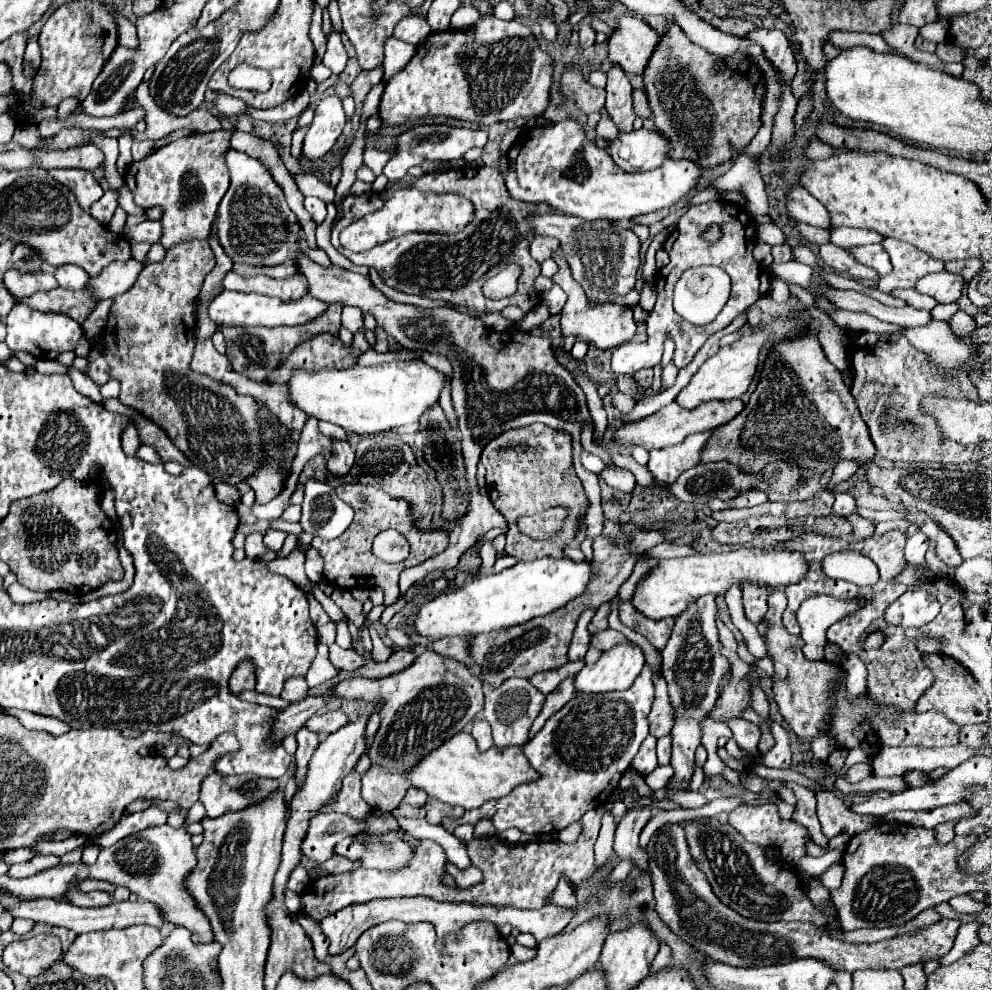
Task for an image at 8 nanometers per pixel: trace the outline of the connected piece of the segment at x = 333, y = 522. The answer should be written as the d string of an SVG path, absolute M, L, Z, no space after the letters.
M315 477L305 483L305 499L303 499L303 531L323 537L335 539L339 537L353 521L353 509L343 503L335 489Z

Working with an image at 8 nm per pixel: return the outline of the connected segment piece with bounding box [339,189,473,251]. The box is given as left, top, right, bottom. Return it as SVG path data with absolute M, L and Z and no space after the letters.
M403 189L395 193L385 205L353 221L347 229L341 231L341 245L349 251L367 251L375 245L381 245L393 237L405 235L409 231L433 231L433 233L457 233L461 231L473 217L473 205L455 193L423 193L417 189Z

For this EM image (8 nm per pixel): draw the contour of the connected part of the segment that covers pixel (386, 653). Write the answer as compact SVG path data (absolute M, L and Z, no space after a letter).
M369 627L369 631L371 631L371 639L373 639L373 661L375 661L375 663L387 661L387 659L391 657L393 649L387 647L387 645L379 639L379 635L377 635L377 631L375 631L373 627Z

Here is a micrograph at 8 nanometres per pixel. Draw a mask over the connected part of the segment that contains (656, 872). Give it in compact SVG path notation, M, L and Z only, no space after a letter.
M667 823L661 829L655 831L655 835L649 841L649 871L653 877L653 889L655 889L655 901L657 901L657 913L659 917L671 927L675 935L679 935L685 943L701 949L715 961L721 961L725 965L733 967L759 967L759 965L773 965L773 963L789 963L789 959L801 959L801 957L815 957L823 959L835 969L843 971L857 971L857 969L901 969L913 963L925 963L929 959L945 955L955 941L955 933L959 927L959 919L939 919L937 923L915 931L915 933L903 933L887 941L879 943L845 943L839 939L831 939L821 927L813 923L785 923L785 921L775 921L775 923L763 923L755 919L745 919L739 913L731 911L727 905L723 905L715 893L711 891L711 885L707 883L705 875L699 871L697 863L693 863L693 857L689 855L689 845L685 839L685 829L679 823Z

